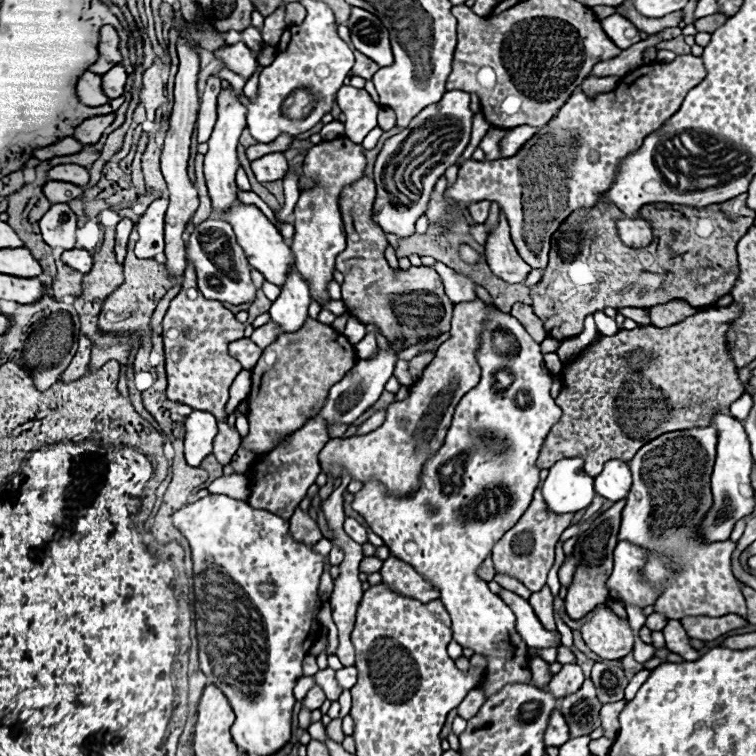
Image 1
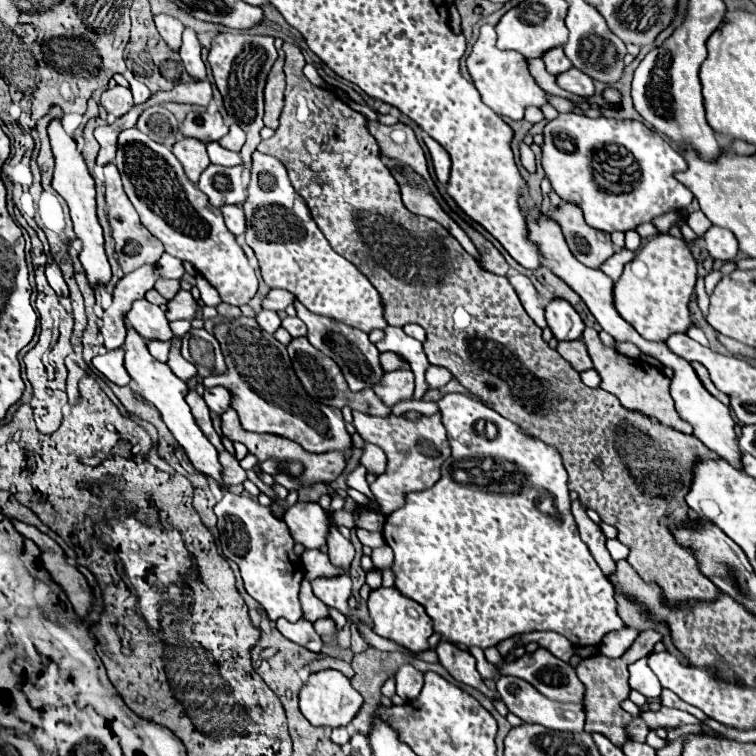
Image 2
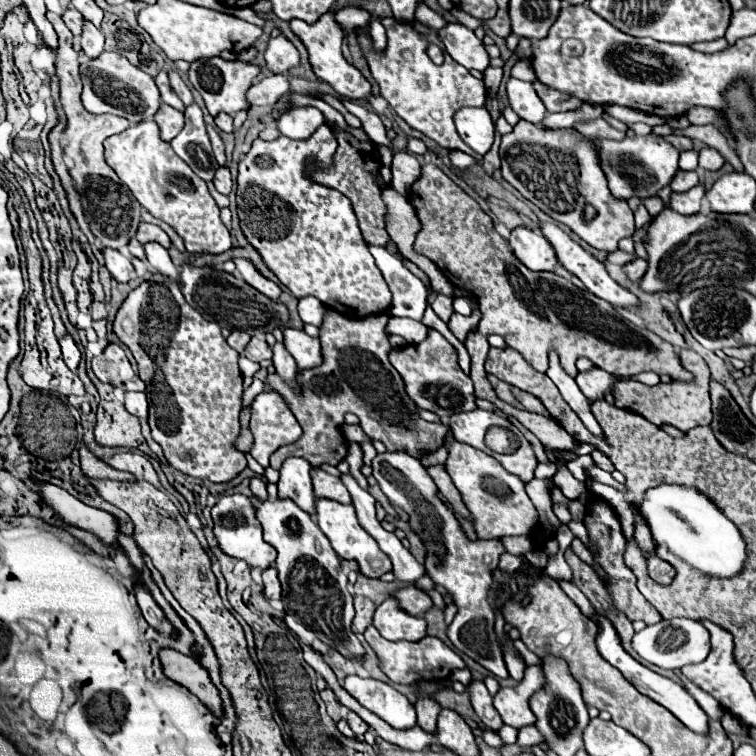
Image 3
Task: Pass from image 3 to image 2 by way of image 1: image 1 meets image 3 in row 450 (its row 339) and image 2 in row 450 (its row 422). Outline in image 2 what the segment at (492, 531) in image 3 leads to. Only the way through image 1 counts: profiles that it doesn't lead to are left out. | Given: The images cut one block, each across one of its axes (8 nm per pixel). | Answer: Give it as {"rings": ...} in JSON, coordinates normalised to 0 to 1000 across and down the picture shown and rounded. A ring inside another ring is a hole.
{"rings":[[[466,545],[466,561],[481,585],[492,585],[503,590],[513,606],[513,616],[508,627],[497,632],[497,640],[489,640],[489,648],[503,669],[508,683],[532,672],[534,656],[540,651],[563,648],[574,643],[582,632],[582,616],[595,603],[595,590],[590,579],[590,566],[582,556],[582,545],[571,550],[556,550],[553,556],[540,556],[537,550],[513,548],[511,553],[489,553],[479,545]]]}

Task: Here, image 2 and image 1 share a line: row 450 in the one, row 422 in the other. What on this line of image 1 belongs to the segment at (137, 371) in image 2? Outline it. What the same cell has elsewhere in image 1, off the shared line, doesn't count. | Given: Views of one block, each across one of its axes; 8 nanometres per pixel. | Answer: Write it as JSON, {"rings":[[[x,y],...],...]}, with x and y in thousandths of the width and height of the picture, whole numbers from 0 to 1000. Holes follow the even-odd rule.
{"rings":[[[257,542],[246,550],[246,582],[243,582],[243,601],[251,616],[265,616],[265,611],[280,601],[280,585],[288,571],[286,553],[275,545]]]}

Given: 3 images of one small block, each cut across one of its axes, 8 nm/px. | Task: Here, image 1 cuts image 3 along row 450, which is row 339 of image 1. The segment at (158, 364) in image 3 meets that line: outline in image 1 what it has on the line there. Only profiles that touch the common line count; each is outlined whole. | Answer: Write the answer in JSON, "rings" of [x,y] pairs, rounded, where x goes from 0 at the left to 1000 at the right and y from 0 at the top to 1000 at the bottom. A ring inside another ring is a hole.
{"rings":[[[251,349],[243,360],[243,376],[238,389],[225,399],[225,407],[217,421],[217,468],[220,468],[220,497],[222,513],[220,524],[225,529],[249,534],[254,540],[267,540],[267,545],[278,545],[288,556],[288,574],[283,579],[283,603],[288,611],[304,614],[307,603],[317,593],[317,574],[310,563],[302,563],[299,532],[302,516],[312,495],[320,489],[317,479],[302,468],[304,452],[323,447],[323,429],[312,423],[312,418],[299,410],[291,399],[272,397],[267,386],[262,386],[257,352]]]}

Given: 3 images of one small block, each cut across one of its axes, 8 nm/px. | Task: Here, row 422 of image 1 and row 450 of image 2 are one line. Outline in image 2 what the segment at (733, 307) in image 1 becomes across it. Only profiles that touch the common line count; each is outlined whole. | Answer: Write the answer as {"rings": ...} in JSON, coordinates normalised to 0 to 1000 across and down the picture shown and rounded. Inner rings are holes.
{"rings":[[[376,58],[373,66],[378,69],[378,138],[368,172],[357,185],[341,190],[341,201],[362,206],[378,220],[386,246],[405,265],[413,291],[437,325],[466,347],[503,386],[513,429],[556,429],[563,437],[561,468],[571,484],[595,489],[598,497],[643,537],[683,558],[701,577],[735,593],[751,624],[751,646],[765,651],[770,669],[788,675],[796,690],[817,698],[817,714],[836,728],[828,741],[852,767],[873,772],[884,799],[918,791],[944,794],[952,780],[926,759],[913,728],[894,720],[881,693],[905,690],[913,683],[905,656],[915,640],[921,606],[950,603],[923,579],[876,563],[847,545],[823,540],[817,526],[796,513],[783,516],[772,511],[767,495],[717,450],[717,437],[696,415],[669,365],[643,360],[579,294],[540,280],[529,262],[529,246],[508,217],[500,188],[484,169],[484,156],[447,132],[439,122],[407,108],[399,98],[397,79],[402,79],[402,74],[394,61]]]}

